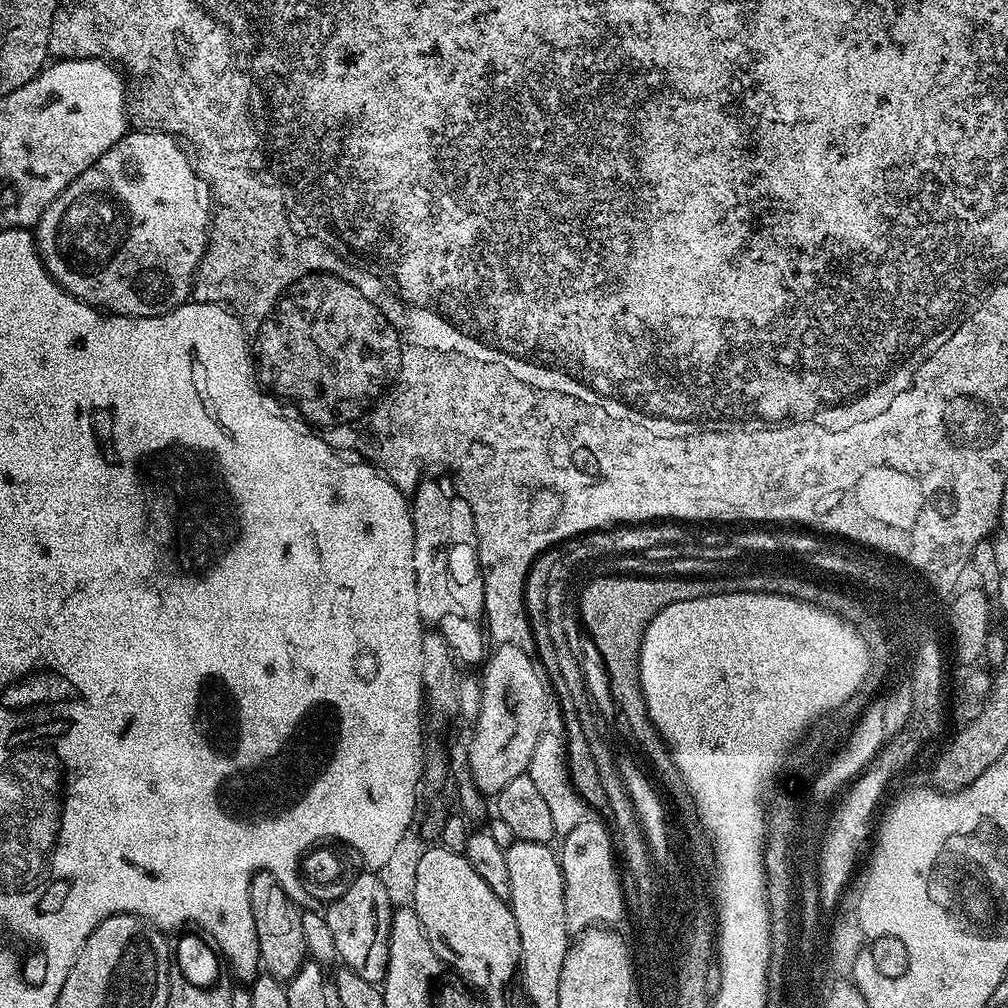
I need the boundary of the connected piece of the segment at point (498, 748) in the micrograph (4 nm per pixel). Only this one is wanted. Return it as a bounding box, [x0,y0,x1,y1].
[466,644,548,796]

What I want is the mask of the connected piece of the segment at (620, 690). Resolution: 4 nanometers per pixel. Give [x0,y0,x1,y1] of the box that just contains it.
[580,574,702,756]

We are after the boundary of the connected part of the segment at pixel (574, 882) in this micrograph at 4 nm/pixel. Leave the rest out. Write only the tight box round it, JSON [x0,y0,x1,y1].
[558,818,626,934]

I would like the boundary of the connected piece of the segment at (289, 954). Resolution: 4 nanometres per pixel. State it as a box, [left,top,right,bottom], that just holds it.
[248,872,306,982]

